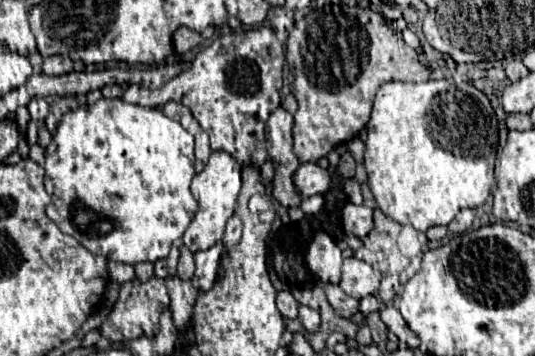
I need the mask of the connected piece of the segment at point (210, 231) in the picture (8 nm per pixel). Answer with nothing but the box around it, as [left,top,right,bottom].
[184,151,240,253]

